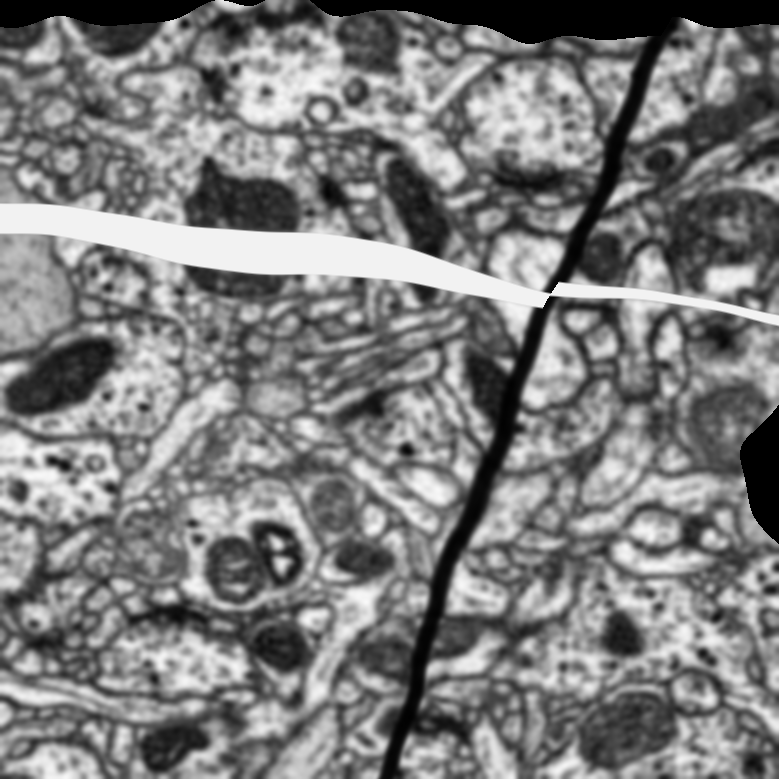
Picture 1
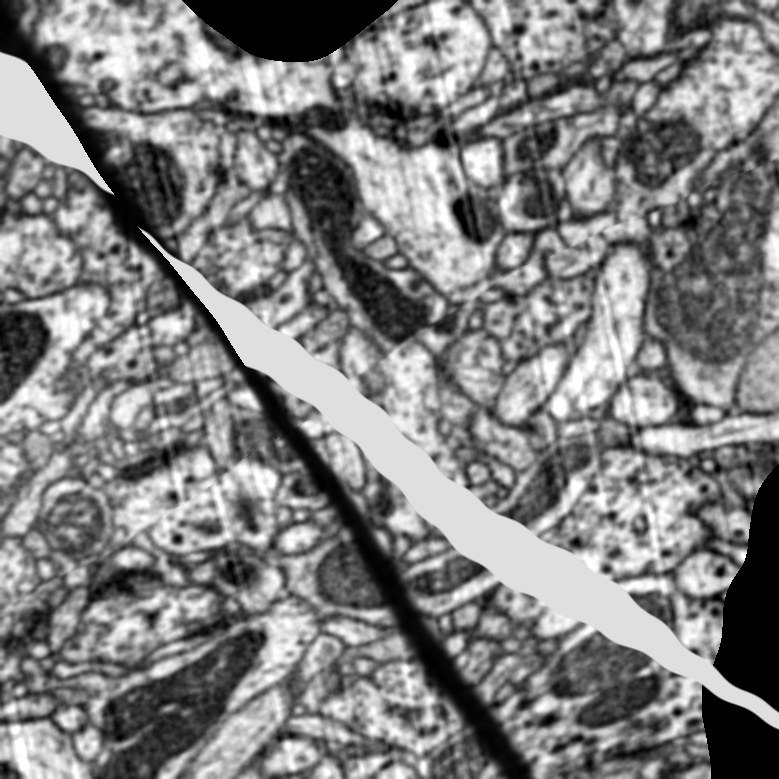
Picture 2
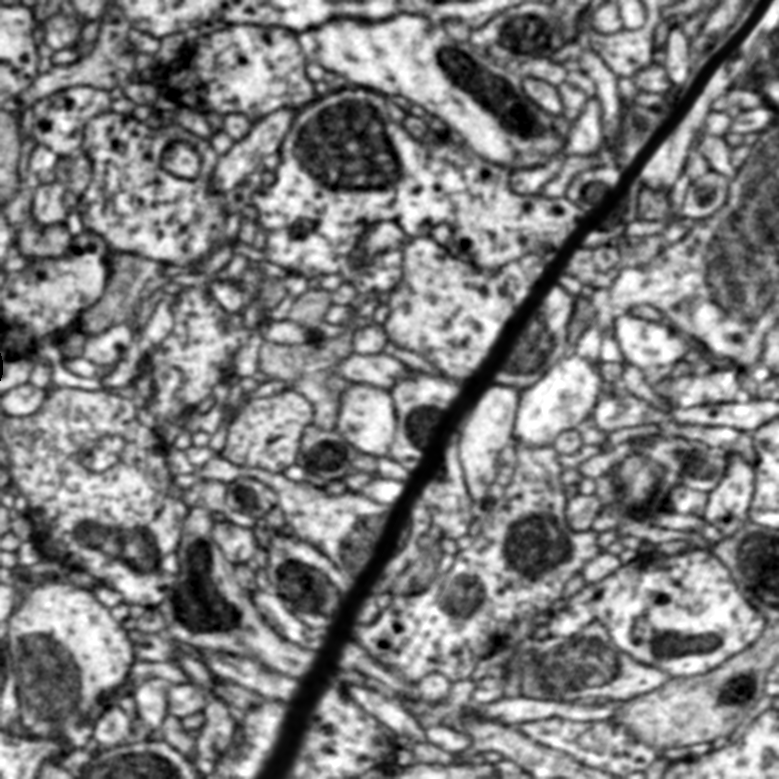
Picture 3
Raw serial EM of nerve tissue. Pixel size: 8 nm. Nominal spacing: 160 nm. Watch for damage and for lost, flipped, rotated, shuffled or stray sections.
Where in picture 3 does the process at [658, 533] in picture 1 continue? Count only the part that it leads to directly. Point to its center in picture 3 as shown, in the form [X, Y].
[645, 344]

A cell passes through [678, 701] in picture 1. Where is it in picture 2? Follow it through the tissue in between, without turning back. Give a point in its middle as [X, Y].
[703, 575]

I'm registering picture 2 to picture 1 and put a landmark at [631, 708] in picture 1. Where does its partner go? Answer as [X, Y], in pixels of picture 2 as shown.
[605, 645]

